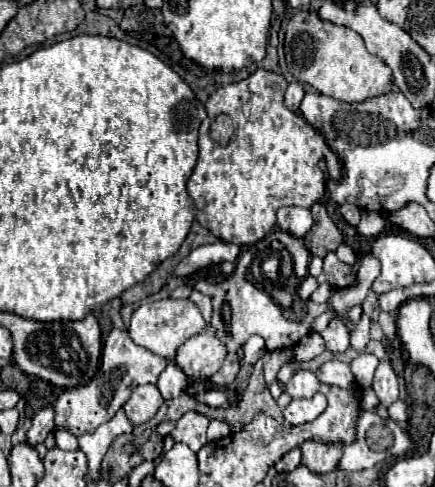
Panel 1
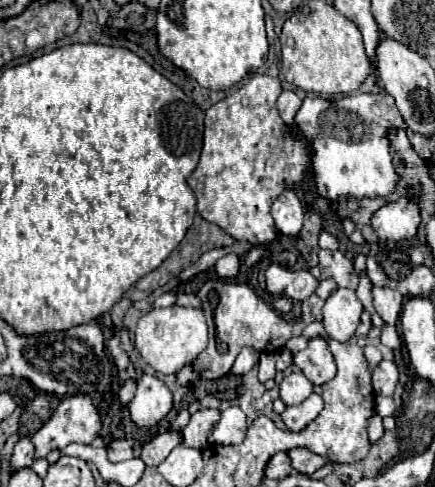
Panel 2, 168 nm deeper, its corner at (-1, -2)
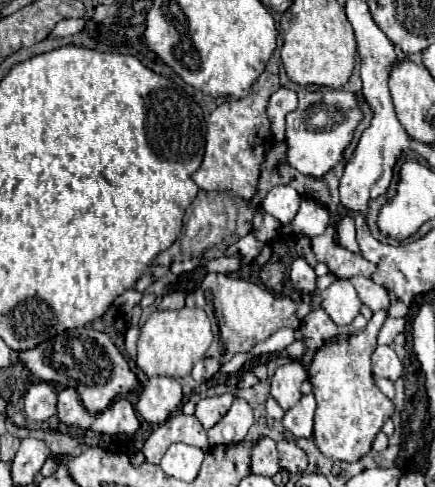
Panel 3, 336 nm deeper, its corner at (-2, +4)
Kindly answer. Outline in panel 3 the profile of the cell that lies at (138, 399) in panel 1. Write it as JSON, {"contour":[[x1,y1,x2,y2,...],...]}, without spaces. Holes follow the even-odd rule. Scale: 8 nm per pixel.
{"contour":[[150,377,140,393,136,411,148,423,162,423,182,403,182,387,172,377]]}

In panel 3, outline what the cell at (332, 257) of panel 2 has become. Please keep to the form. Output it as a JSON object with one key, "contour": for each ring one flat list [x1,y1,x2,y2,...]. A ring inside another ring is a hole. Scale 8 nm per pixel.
{"contour":[[332,225,326,227,326,233,312,239,312,251,314,251,316,259,326,263,336,277,346,277,346,279,352,275,370,277,376,269,376,265,366,261,362,255,352,253,352,251,344,249,342,245,338,245,334,239]]}

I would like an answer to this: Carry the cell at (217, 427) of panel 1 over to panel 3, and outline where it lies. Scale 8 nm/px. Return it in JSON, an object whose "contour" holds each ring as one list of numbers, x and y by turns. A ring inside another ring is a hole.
{"contour":[[236,399,230,411,208,431,208,447,240,443,254,423,254,413,248,401]]}

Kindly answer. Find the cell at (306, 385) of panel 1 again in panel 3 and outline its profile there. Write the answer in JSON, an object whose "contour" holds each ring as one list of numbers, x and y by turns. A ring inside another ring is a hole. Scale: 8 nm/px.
{"contour":[[290,361,276,369,272,383,270,383,270,395,278,401,278,405,288,411,300,401,300,385,306,379,306,371,300,361]]}

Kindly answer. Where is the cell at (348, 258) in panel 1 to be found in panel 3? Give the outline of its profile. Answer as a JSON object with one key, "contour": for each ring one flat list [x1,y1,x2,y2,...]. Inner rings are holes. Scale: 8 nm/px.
{"contour":[[302,199,300,201,300,209,294,217,294,221,280,225,276,229,276,235,304,235,304,237,316,237,322,235,326,225,330,223,330,213,328,207,320,201,314,199]]}

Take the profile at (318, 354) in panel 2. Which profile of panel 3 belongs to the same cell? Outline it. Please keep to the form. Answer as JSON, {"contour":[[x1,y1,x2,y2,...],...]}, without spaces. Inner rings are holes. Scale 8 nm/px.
{"contour":[[314,307,302,321,300,325,300,331,304,335,304,343,306,343,306,353,302,357,302,365,308,367,316,349,324,345,324,341,328,337,334,337,338,331,336,331,336,325,334,321,328,317,328,313,322,309,322,307]]}

